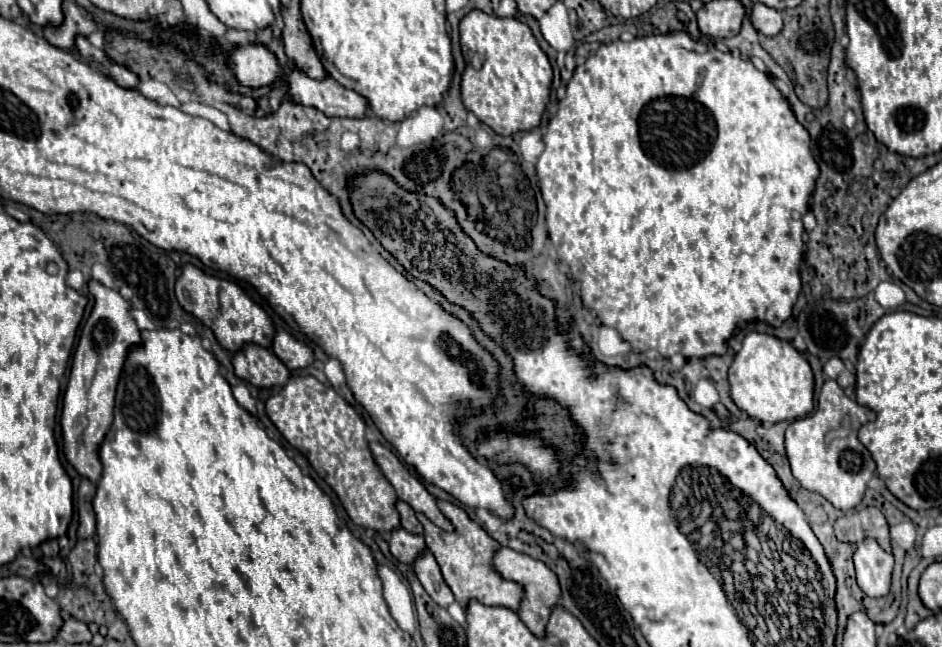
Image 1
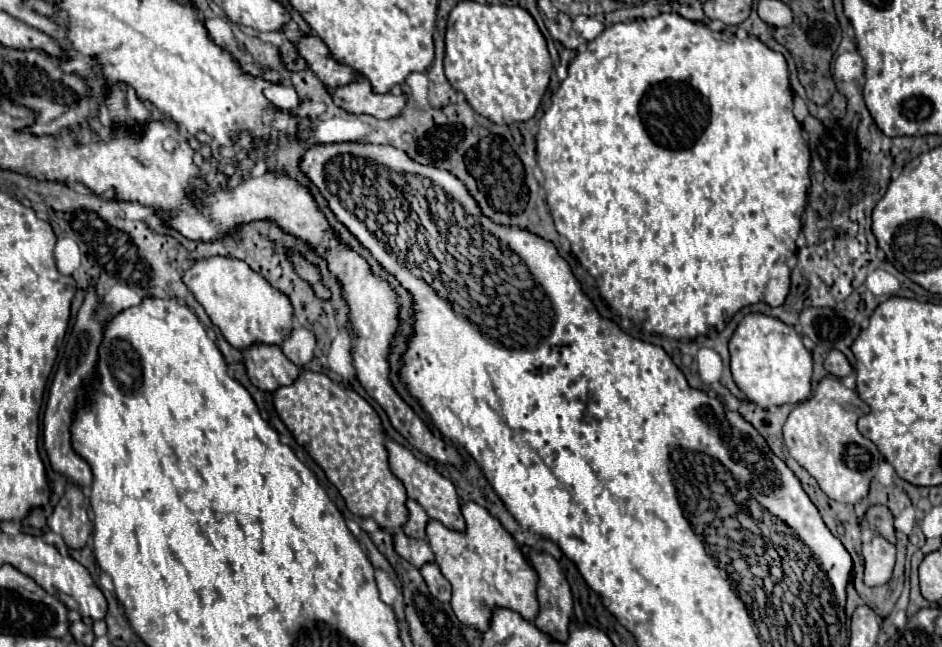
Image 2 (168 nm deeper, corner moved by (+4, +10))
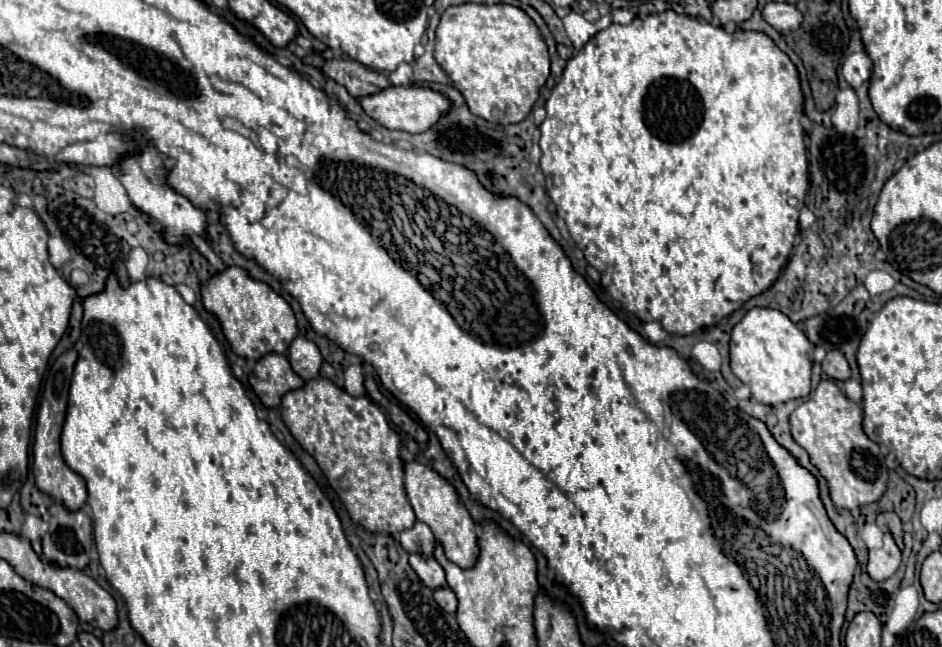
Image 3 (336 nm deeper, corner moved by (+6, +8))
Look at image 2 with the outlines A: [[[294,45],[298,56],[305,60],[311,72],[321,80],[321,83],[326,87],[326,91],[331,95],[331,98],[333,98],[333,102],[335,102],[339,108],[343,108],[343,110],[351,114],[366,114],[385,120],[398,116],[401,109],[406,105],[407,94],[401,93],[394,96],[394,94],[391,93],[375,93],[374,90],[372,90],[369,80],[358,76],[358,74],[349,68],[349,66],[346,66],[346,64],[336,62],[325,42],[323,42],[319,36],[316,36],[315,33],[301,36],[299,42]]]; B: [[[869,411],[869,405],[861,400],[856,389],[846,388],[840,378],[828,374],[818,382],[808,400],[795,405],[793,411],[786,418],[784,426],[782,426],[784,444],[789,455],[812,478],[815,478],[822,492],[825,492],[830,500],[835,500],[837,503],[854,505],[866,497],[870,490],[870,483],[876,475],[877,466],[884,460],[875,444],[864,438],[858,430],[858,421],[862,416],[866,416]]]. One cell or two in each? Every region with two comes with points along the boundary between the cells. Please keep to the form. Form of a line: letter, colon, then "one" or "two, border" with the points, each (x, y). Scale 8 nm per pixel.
A: two, border (359, 76), (345, 85), (326, 87)
B: one

